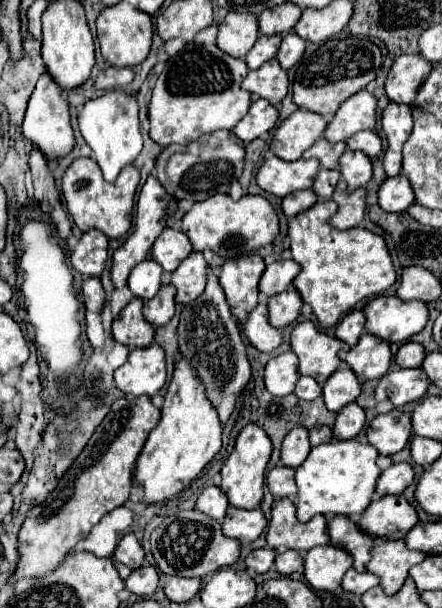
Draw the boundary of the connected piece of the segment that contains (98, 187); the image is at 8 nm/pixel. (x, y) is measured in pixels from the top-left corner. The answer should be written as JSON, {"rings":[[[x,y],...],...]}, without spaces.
{"rings":[[[75,158],[65,172],[63,186],[61,186],[75,226],[81,232],[87,232],[91,228],[103,230],[103,234],[107,238],[125,236],[127,230],[131,228],[133,200],[135,200],[135,190],[139,186],[139,180],[141,180],[139,170],[129,164],[129,166],[125,166],[125,170],[121,170],[121,174],[117,176],[115,182],[105,182],[105,178],[101,176],[101,170],[93,158]]]}

